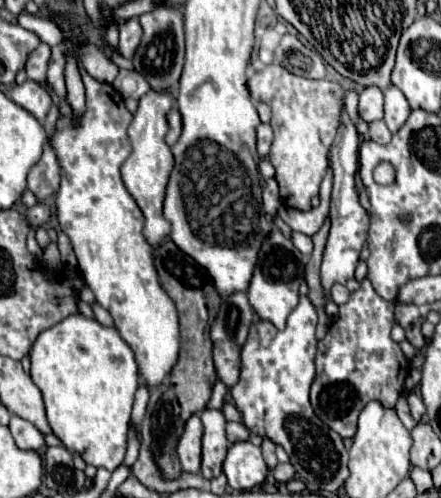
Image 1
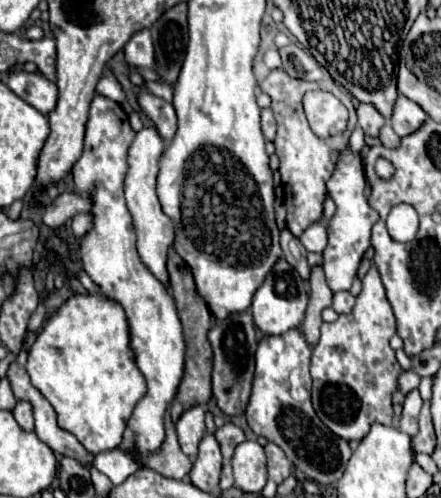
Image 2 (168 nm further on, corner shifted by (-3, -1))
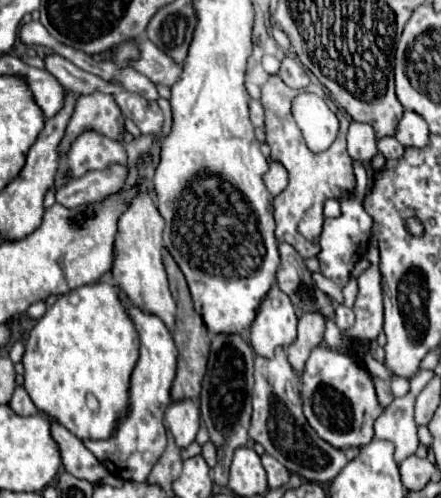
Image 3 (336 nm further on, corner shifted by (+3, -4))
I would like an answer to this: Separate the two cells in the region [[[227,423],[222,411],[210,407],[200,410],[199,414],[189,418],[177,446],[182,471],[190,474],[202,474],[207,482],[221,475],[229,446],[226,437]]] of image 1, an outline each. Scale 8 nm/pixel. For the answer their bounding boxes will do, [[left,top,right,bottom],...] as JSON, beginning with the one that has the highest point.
[[198,407,229,482],[177,414,203,474]]

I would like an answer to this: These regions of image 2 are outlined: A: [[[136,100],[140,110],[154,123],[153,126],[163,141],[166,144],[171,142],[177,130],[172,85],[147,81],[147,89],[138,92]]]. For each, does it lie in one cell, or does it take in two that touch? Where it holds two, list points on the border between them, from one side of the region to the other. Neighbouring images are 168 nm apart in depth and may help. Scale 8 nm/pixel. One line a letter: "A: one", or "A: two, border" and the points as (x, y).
A: two, border (146, 90), (159, 97), (171, 103)

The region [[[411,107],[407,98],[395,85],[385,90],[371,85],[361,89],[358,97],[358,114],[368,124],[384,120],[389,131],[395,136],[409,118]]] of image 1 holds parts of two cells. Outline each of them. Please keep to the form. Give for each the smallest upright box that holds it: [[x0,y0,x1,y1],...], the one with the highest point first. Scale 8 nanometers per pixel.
[[358,85,384,124],[384,85,411,136]]

